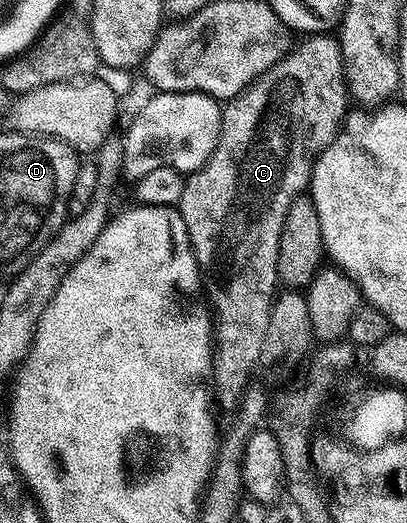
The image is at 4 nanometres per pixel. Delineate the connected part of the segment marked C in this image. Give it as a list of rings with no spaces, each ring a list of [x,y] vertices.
[[[311,35],[303,42],[296,44],[291,52],[283,60],[276,63],[268,73],[258,77],[244,93],[238,97],[232,97],[230,101],[222,106],[223,118],[221,119],[221,131],[217,139],[217,147],[213,155],[200,169],[187,177],[185,191],[181,191],[181,199],[178,210],[183,216],[183,222],[187,228],[187,234],[191,240],[191,250],[195,253],[195,261],[199,264],[199,272],[203,282],[203,292],[210,308],[213,310],[213,352],[215,354],[215,376],[213,378],[213,389],[217,394],[217,401],[227,408],[234,410],[248,382],[252,380],[255,365],[260,364],[259,356],[265,343],[265,327],[269,327],[269,315],[271,314],[271,303],[276,296],[277,282],[279,281],[279,240],[281,239],[281,227],[285,223],[285,215],[289,207],[295,202],[311,184],[311,168],[315,166],[315,160],[319,158],[319,152],[335,138],[339,132],[339,126],[343,124],[343,118],[349,112],[349,94],[347,82],[343,80],[343,57],[339,54],[339,43],[331,35]]]

